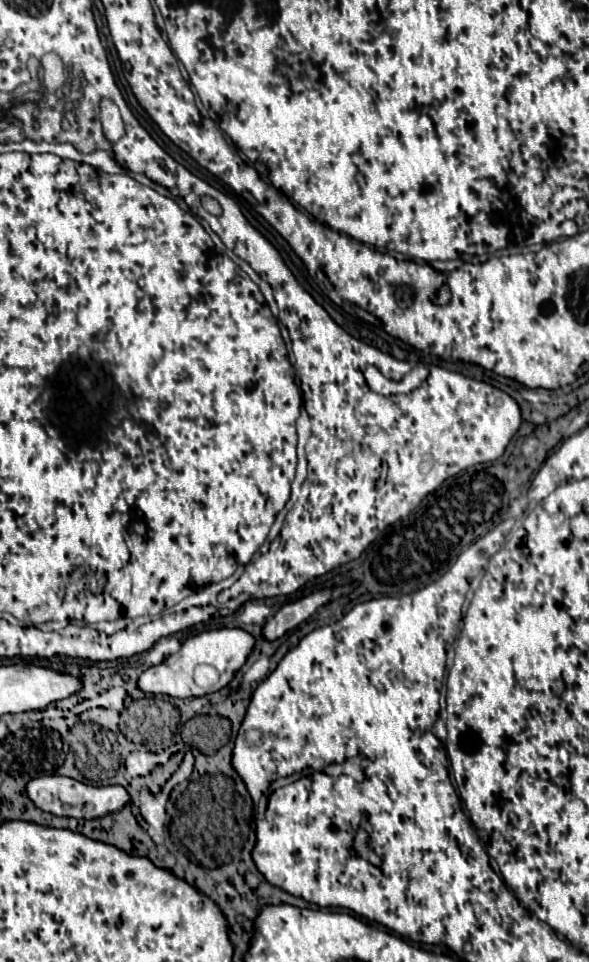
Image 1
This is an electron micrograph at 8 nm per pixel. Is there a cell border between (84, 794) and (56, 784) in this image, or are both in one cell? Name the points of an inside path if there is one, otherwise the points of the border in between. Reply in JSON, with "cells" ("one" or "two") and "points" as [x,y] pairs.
{"cells":"one","points":[[63,787]]}

